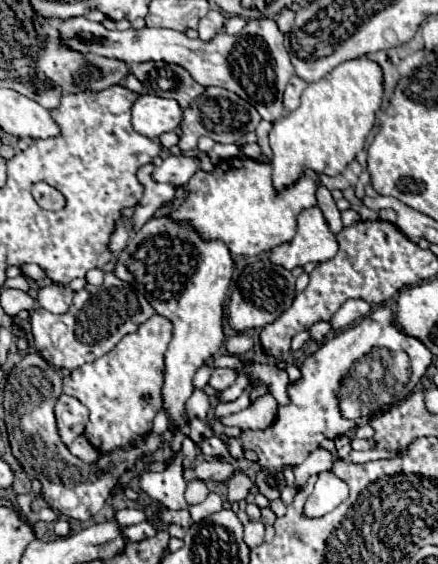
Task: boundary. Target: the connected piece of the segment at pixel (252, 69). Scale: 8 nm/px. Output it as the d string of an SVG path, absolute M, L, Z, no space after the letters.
M83 16L69 18L61 26L61 38L63 42L81 52L95 52L107 58L119 58L127 64L133 62L171 62L183 66L201 86L221 86L225 90L235 92L249 104L257 108L263 120L275 122L279 116L283 116L283 90L289 82L289 78L295 74L293 64L289 60L289 52L283 44L283 34L279 32L275 20L271 18L259 18L249 20L247 26L231 36L227 32L219 32L213 40L191 40L183 32L177 30L159 30L159 28L129 28L129 30L107 30L99 22L91 22Z

